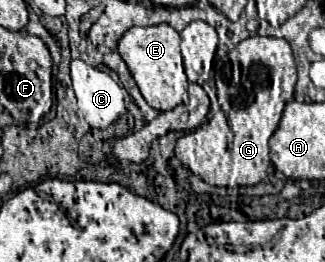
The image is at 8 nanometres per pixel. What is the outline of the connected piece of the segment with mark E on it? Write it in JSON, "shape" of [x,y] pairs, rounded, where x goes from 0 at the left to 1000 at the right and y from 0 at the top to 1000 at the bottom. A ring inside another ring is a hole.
{"shape":[[[517,92],[412,99],[388,115],[363,153],[363,198],[388,237],[400,282],[412,290],[443,382],[492,427],[529,420],[548,397],[582,389],[582,309],[572,305],[566,252],[560,252],[554,153],[548,122]]]}

